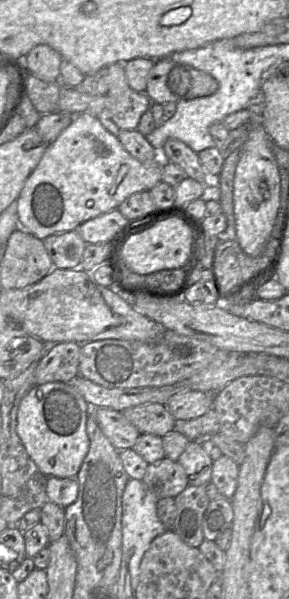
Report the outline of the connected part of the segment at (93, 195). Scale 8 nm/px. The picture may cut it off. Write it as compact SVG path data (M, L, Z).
M89 113L73 117L72 123L58 138L48 144L43 157L27 178L17 199L18 226L38 239L76 230L87 220L117 209L129 196L150 191L162 181L163 161L143 164L123 147L119 139L108 132L99 118Z

